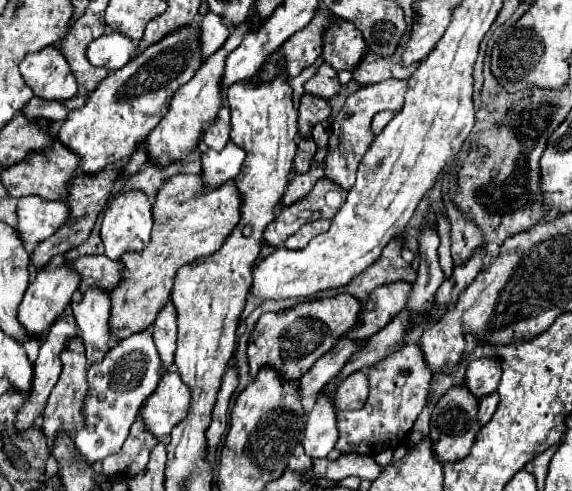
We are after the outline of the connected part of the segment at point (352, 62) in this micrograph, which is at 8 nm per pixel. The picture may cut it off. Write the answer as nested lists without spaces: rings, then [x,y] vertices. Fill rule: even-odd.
[[[335,20],[323,36],[323,60],[335,70],[355,72],[367,54],[367,44],[359,30],[347,20]]]

